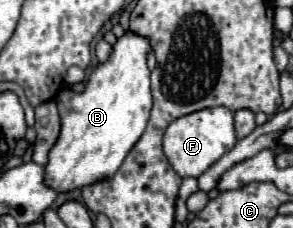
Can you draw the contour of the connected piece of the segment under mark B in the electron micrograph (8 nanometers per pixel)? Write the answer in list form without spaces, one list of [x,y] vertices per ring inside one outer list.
[[[126,32],[116,44],[114,52],[108,62],[100,64],[88,78],[86,90],[82,94],[68,96],[68,88],[62,90],[56,96],[60,120],[62,120],[62,130],[52,146],[52,152],[48,156],[48,164],[44,166],[46,170],[46,184],[58,192],[58,194],[68,194],[76,188],[90,186],[94,182],[112,178],[120,164],[124,162],[126,154],[132,150],[132,146],[138,142],[142,136],[148,118],[150,118],[150,108],[152,108],[152,94],[150,94],[150,70],[146,66],[146,54],[150,52],[150,42],[142,36],[136,36],[132,32]]]

